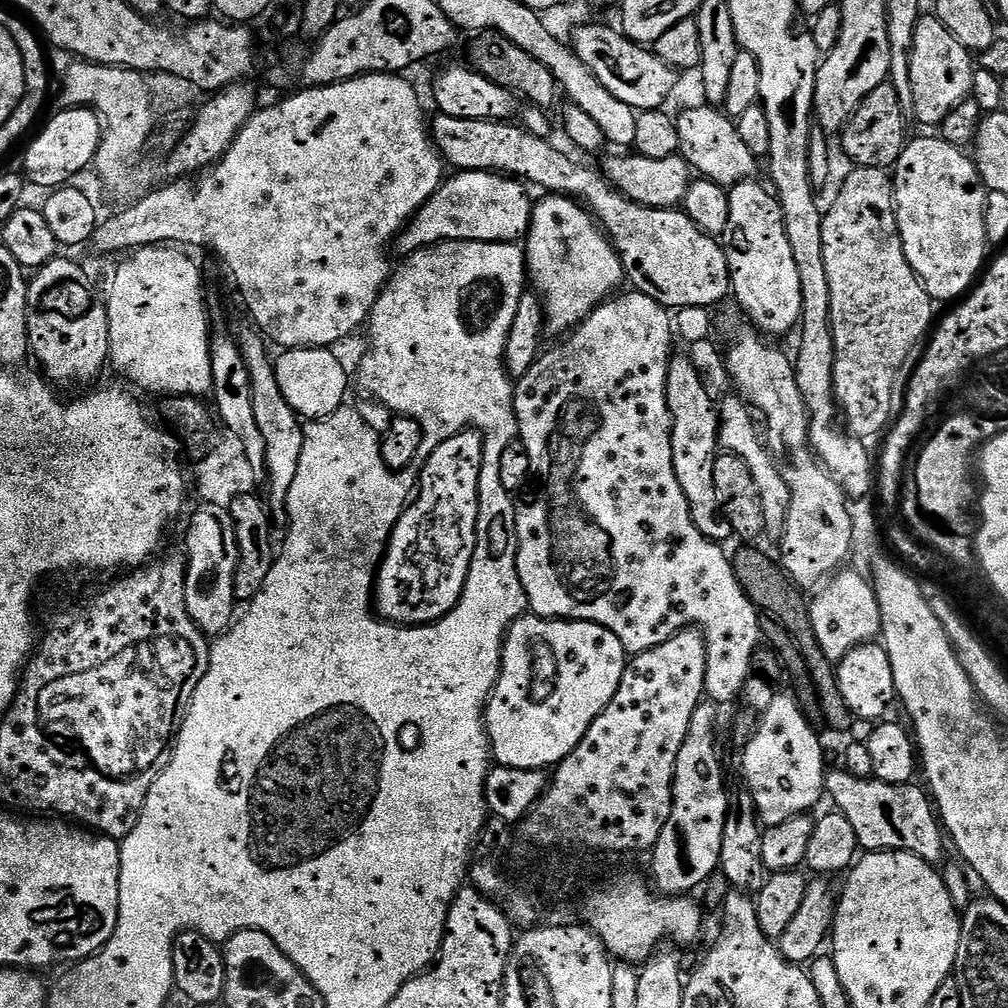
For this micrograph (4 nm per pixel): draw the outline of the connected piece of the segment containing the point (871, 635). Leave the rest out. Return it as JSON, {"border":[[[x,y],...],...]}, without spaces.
{"border":[[[837,571],[815,593],[817,596],[811,597],[810,600],[810,622],[814,626],[814,634],[818,634],[818,646],[822,646],[822,654],[826,654],[826,658],[830,658],[833,662],[839,662],[842,658],[846,658],[846,654],[850,654],[850,650],[875,641],[880,636],[880,627],[882,626],[882,614],[878,610],[878,598],[876,591],[872,588],[871,579],[865,573],[863,576],[860,572],[848,571]]]}

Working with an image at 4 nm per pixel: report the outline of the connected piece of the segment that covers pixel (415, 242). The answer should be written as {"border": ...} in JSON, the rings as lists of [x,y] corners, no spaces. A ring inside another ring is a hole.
{"border":[[[460,170],[452,175],[449,175],[441,183],[439,190],[412,215],[404,231],[394,241],[395,251],[397,248],[398,251],[404,252],[403,254],[411,254],[433,244],[446,243],[448,240],[511,244],[527,237],[528,227],[532,224],[534,200],[533,197],[528,197],[529,189],[519,179],[497,171]]]}

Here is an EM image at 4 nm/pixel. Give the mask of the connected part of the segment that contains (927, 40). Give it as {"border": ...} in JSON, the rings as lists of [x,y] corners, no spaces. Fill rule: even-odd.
{"border":[[[935,14],[921,15],[918,26],[914,26],[914,50],[910,58],[910,87],[914,94],[915,123],[938,126],[964,100],[972,94],[973,53]]]}

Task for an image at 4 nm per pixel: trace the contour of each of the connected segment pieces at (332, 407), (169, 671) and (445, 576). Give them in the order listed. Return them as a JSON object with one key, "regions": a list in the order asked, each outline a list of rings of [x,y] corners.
{"regions":[[[[292,348],[281,351],[274,360],[275,376],[283,397],[296,414],[307,421],[321,420],[345,405],[348,374],[334,354],[326,348]]],[[[168,638],[147,640],[134,648],[122,650],[122,654],[110,658],[110,662],[102,662],[102,666],[94,666],[94,670],[86,670],[82,674],[70,674],[66,678],[58,678],[58,682],[50,682],[50,686],[46,686],[46,690],[42,690],[42,694],[38,694],[40,723],[51,739],[67,746],[73,753],[83,754],[89,765],[95,768],[97,772],[101,772],[103,776],[109,776],[115,780],[133,780],[141,790],[144,790],[158,778],[158,774],[172,760],[176,735],[180,733],[184,715],[188,712],[188,703],[192,700],[194,690],[198,690],[198,682],[202,682],[202,674],[206,674],[207,669],[206,661],[197,655],[197,652],[190,646],[190,642],[185,640],[174,641]]],[[[475,430],[459,432],[442,442],[423,461],[418,491],[400,515],[402,530],[393,532],[374,585],[374,608],[385,621],[405,626],[435,624],[462,598],[470,562],[476,549],[476,523],[480,513],[480,467],[484,465],[484,438]]]]}

